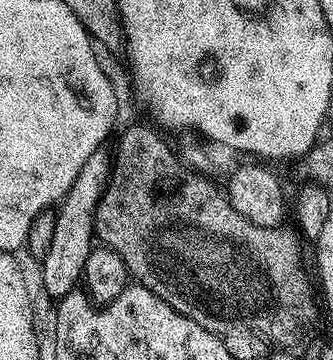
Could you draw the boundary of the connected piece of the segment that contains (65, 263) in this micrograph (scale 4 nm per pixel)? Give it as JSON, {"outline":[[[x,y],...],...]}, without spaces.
{"outline":[[[100,149],[81,165],[81,173],[77,173],[77,181],[69,189],[69,193],[58,204],[55,211],[55,228],[53,241],[49,244],[49,253],[41,261],[43,267],[39,275],[43,278],[43,287],[52,295],[52,300],[58,301],[80,286],[85,261],[89,261],[89,253],[95,239],[95,207],[103,196],[109,182],[109,155]]]}

